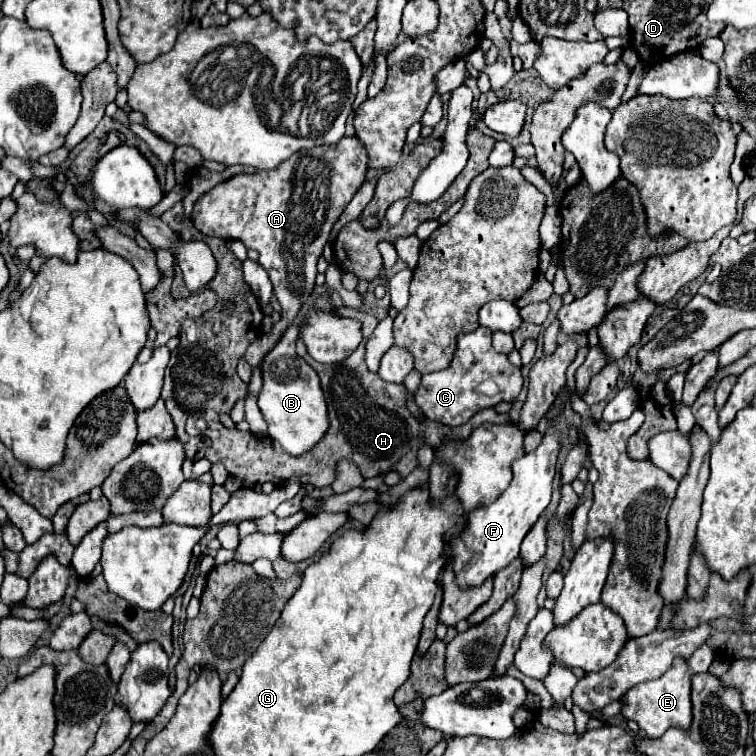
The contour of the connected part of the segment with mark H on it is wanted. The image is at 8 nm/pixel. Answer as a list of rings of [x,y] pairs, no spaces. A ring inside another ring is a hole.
[[[350,307],[336,309],[336,315],[350,317],[350,319],[356,319],[362,323],[362,343],[356,347],[356,351],[348,359],[344,359],[344,363],[336,363],[336,365],[316,363],[308,355],[304,341],[302,339],[296,341],[296,351],[304,357],[304,361],[308,365],[312,365],[316,369],[316,373],[322,381],[326,403],[328,403],[330,429],[326,431],[324,439],[312,451],[308,451],[306,455],[300,455],[300,457],[290,457],[288,453],[284,453],[284,449],[274,439],[268,439],[268,437],[260,439],[260,437],[252,435],[250,431],[238,431],[238,429],[224,427],[220,423],[220,417],[216,411],[202,411],[186,421],[186,431],[190,435],[198,433],[194,427],[194,423],[198,419],[206,421],[208,427],[202,433],[212,439],[212,447],[206,451],[206,459],[212,463],[224,463],[224,467],[228,469],[230,475],[244,477],[244,487],[252,489],[266,481],[270,481],[274,485],[280,485],[282,481],[296,481],[296,483],[312,483],[314,487],[328,487],[334,483],[336,473],[338,473],[336,465],[342,459],[352,461],[364,477],[376,477],[380,473],[392,471],[392,463],[396,463],[396,459],[402,459],[404,455],[408,455],[408,451],[420,449],[422,437],[424,437],[426,445],[436,449],[440,445],[442,437],[466,439],[482,423],[510,421],[510,417],[506,413],[500,415],[494,409],[478,411],[466,425],[460,425],[460,427],[432,423],[426,417],[422,417],[422,419],[414,417],[410,413],[410,409],[406,407],[406,387],[384,383],[364,363],[364,343],[368,341],[374,327],[378,325],[378,319],[374,315],[368,315],[368,313],[350,309]],[[360,371],[362,371],[362,375],[360,375]],[[392,407],[394,407],[394,413],[392,413]]]

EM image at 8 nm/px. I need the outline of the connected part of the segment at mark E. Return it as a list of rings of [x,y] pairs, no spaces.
[[[676,659],[662,677],[644,681],[644,683],[632,687],[630,691],[626,691],[626,695],[622,697],[622,701],[624,701],[622,715],[626,719],[636,721],[648,739],[660,739],[664,735],[664,731],[668,731],[670,727],[680,727],[680,729],[688,731],[688,727],[692,725],[690,679],[692,679],[692,673],[688,671],[686,661]]]

